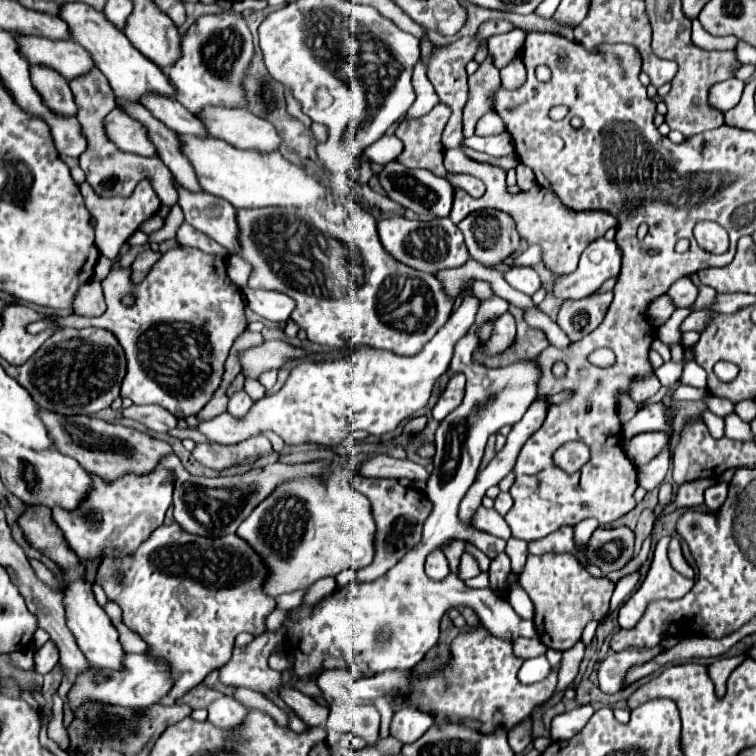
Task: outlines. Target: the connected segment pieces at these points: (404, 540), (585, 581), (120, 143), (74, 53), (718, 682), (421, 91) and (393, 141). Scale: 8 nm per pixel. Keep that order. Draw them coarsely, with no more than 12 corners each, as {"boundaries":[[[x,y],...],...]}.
{"boundaries":[[[366,478],[376,522],[374,560],[360,582],[386,574],[416,548],[430,498],[396,478]],[[528,554],[538,638],[568,650],[608,616],[614,582],[574,554]],[[120,108],[106,134],[124,152],[158,156],[148,128]],[[22,38],[28,62],[46,62],[66,80],[96,68],[76,42]],[[718,658],[708,664],[708,676],[724,692],[730,672],[746,659]],[[422,60],[414,66],[416,100],[406,116],[422,116],[438,104]],[[382,136],[364,150],[376,164],[396,160],[402,152],[398,136]]]}

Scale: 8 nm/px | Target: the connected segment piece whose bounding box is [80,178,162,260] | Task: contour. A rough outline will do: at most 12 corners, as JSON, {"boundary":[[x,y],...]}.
{"boundary":[[148,178],[128,198],[80,184],[108,260],[162,206]]}

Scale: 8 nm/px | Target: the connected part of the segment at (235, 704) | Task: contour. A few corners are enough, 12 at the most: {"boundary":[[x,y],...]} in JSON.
{"boundary":[[234,696],[208,706],[208,720],[222,730],[240,726],[246,708]]}

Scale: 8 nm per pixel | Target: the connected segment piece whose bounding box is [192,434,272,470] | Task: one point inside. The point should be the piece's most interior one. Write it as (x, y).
(216, 457)

